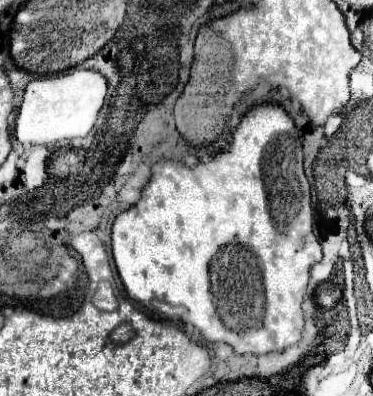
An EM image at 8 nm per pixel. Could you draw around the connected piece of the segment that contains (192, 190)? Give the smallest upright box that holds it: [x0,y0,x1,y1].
[112,102,322,354]

